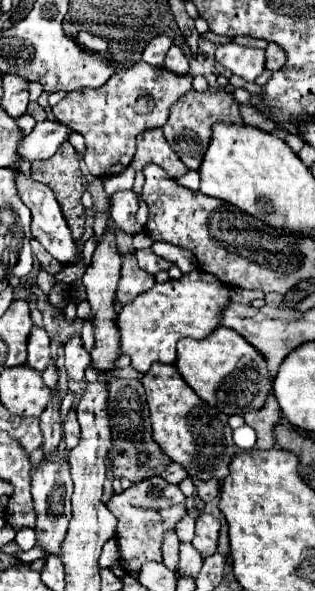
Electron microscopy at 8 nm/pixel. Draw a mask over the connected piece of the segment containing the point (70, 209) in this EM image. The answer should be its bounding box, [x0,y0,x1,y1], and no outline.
[31,142,87,240]

